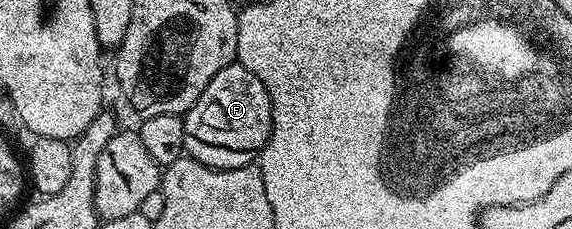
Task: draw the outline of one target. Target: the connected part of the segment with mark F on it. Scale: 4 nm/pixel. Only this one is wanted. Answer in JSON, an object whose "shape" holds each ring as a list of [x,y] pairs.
{"shape":[[[238,61],[231,63],[209,85],[205,85],[205,93],[197,97],[195,104],[182,116],[185,129],[184,152],[190,158],[196,159],[201,165],[215,167],[219,171],[250,167],[259,158],[260,151],[266,147],[271,136],[271,102],[269,93],[261,81],[249,69],[245,69]]]}

